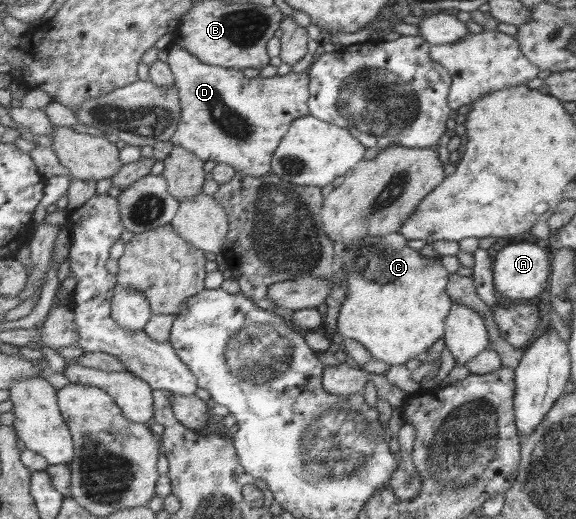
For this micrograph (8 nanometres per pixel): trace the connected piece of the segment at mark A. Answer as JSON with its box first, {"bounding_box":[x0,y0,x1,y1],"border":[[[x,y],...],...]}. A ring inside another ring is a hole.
{"bounding_box":[491,240,549,300],"border":[[[512,240],[511,243],[503,246],[496,253],[491,268],[492,284],[497,297],[509,300],[538,300],[547,286],[547,275],[549,275],[547,257],[549,256],[548,249],[525,241]]]}

